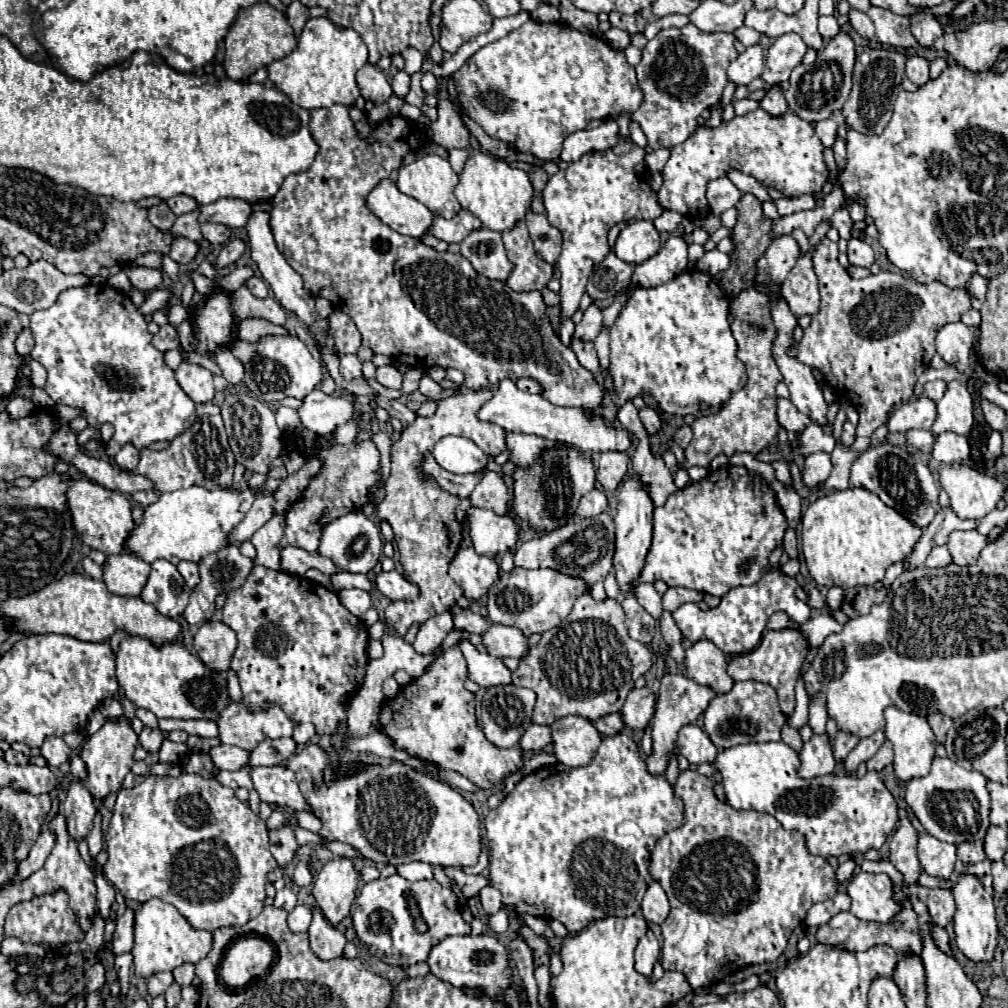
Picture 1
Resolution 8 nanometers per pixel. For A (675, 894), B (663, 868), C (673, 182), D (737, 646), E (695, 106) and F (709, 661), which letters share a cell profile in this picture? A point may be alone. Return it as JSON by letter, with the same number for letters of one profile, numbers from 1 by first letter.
{"A":1,"B":1,"C":2,"D":3,"E":4,"F":5}

